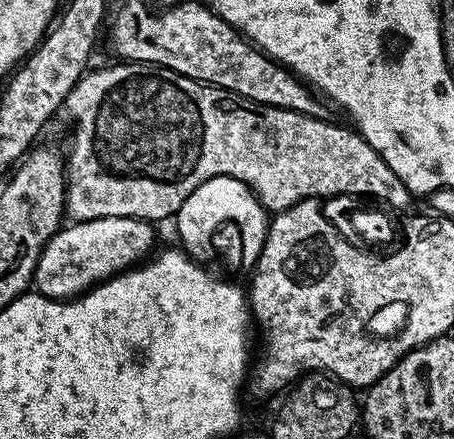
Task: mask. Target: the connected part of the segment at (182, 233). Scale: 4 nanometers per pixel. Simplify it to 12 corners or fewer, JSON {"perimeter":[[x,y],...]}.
{"perimeter":[[223,175],[187,201],[181,250],[203,265],[240,236],[246,269],[258,262],[268,212],[244,181]]}

